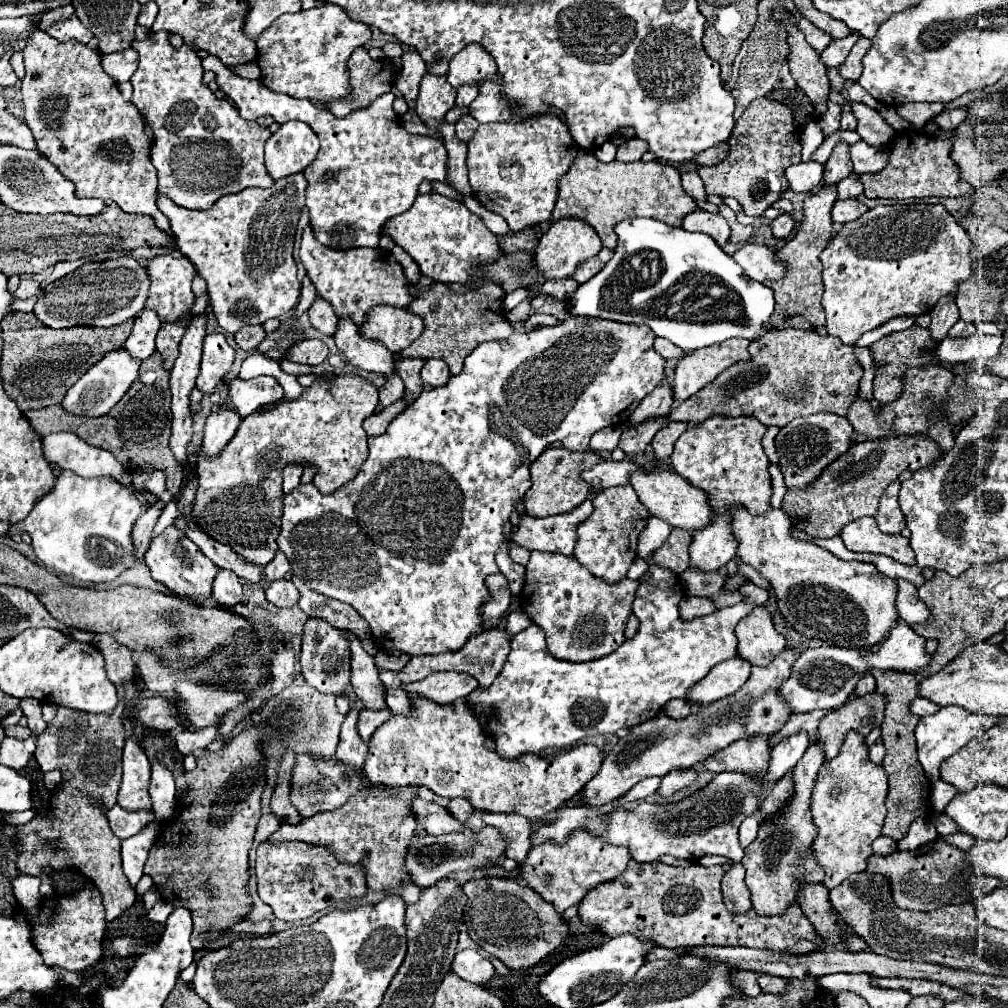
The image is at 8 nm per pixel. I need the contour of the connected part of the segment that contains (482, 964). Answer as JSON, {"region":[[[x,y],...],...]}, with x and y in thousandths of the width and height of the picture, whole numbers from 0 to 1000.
{"region":[[[461,941],[450,948],[448,952],[448,964],[458,968],[460,972],[468,974],[468,976],[482,976],[488,968],[490,968],[490,958],[484,950],[480,950],[476,944],[472,942]]]}

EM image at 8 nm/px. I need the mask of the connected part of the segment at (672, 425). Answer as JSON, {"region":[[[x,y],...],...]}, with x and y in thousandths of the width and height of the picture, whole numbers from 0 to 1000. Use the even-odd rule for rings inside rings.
{"region":[[[663,419],[661,425],[657,425],[649,437],[647,437],[647,444],[653,456],[661,456],[665,454],[667,446],[669,446],[669,438],[675,435],[675,431],[683,425],[681,419]]]}

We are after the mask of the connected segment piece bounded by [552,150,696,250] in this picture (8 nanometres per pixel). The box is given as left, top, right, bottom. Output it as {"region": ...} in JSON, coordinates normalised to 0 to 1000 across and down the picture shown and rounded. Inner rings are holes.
{"region":[[[575,149],[565,169],[554,179],[554,200],[548,216],[577,216],[591,226],[603,248],[611,246],[609,224],[627,214],[645,214],[655,220],[675,224],[675,218],[690,208],[690,200],[677,188],[675,171],[653,161],[595,161],[587,151]]]}

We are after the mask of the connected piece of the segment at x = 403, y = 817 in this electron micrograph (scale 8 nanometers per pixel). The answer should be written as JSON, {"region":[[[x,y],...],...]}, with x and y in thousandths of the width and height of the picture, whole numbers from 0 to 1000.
{"region":[[[377,782],[355,786],[339,802],[329,806],[319,806],[319,810],[310,810],[296,819],[280,817],[266,835],[278,837],[284,833],[298,833],[312,839],[321,839],[335,855],[359,857],[363,863],[365,881],[371,885],[389,885],[403,873],[409,873],[401,853],[405,847],[405,837],[413,827],[413,812],[405,806],[405,794],[413,790],[413,782]]]}

